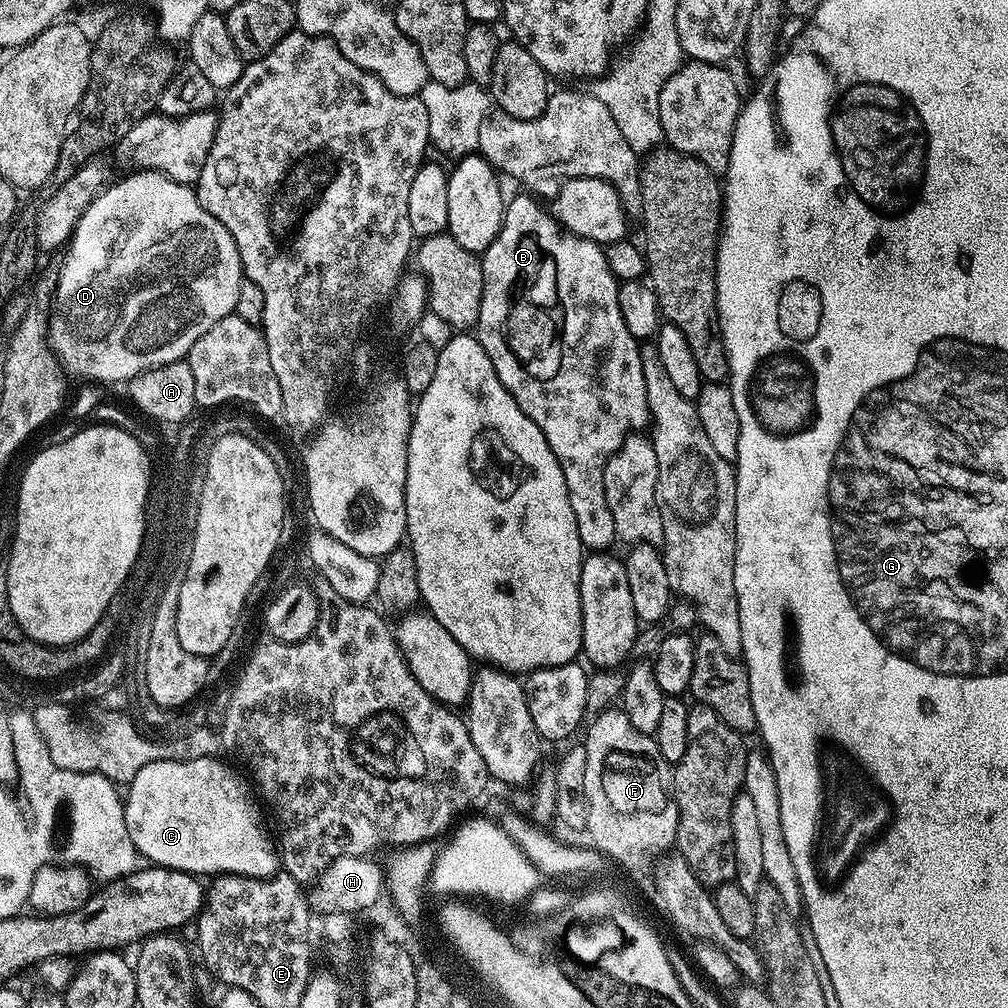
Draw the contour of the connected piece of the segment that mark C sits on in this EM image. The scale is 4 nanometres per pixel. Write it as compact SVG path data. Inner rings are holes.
M220 758L150 762L135 772L127 788L126 830L137 853L148 859L145 861L193 874L229 872L232 878L277 875L278 852L273 837L271 840L260 825L257 797Z

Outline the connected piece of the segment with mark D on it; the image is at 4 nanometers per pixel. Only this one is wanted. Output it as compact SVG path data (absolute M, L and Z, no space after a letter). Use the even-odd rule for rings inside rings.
M136 170L133 176L120 180L116 185L105 187L100 195L90 202L90 206L82 214L72 239L67 245L68 257L64 260L62 270L58 272L54 295L54 311L50 316L50 324L60 324L64 332L72 332L72 340L80 340L80 364L72 364L67 370L76 376L89 376L92 380L107 382L112 379L130 379L139 376L149 368L161 368L164 364L173 364L175 360L184 360L188 351L222 318L233 315L240 297L240 286L245 279L244 268L240 265L240 255L236 249L234 238L200 205L200 197L187 184L179 184L159 171Z

